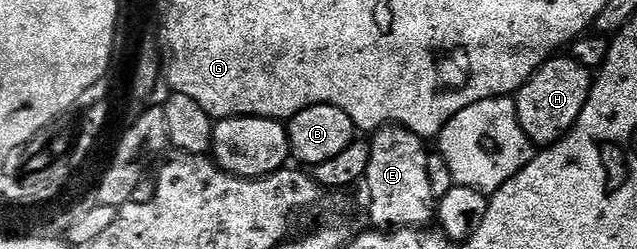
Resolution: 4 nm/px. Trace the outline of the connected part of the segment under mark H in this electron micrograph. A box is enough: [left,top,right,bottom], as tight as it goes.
[515,54,593,146]

